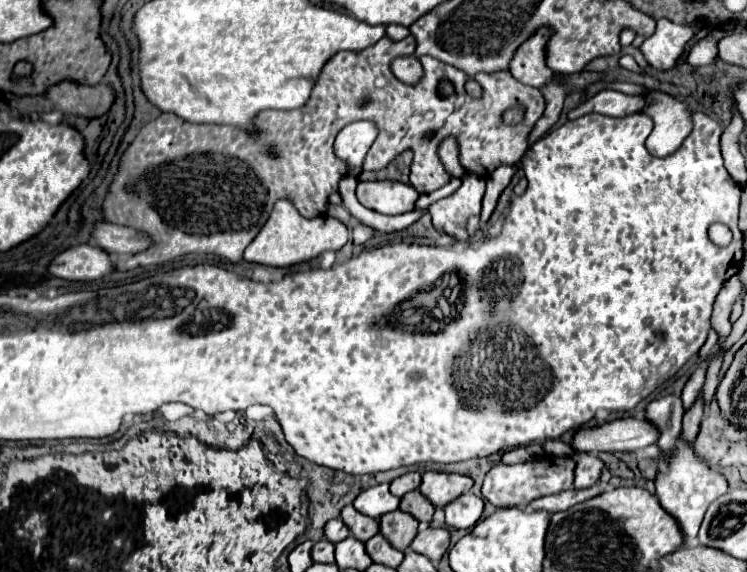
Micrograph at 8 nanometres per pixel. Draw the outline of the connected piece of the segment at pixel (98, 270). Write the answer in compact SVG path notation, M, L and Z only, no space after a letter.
M91 244L71 246L53 256L47 266L49 274L63 280L97 280L109 272L113 272L113 262L105 252Z

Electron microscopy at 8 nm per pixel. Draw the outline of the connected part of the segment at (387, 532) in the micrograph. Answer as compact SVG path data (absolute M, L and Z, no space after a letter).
M401 510L387 512L387 514L383 514L379 518L379 530L381 530L381 534L395 548L401 548L401 550L409 548L409 544L417 536L417 526L419 526L419 522L415 518L411 518L407 512L401 512Z

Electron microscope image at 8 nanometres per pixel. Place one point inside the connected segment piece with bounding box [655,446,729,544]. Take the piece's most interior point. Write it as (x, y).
(690, 486)

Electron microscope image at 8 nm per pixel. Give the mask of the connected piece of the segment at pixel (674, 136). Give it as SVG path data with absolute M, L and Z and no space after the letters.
M657 92L647 98L645 112L653 118L655 128L651 136L647 138L647 150L653 156L669 156L675 152L683 140L691 134L693 130L693 120L691 120L691 110L687 108L685 102Z

